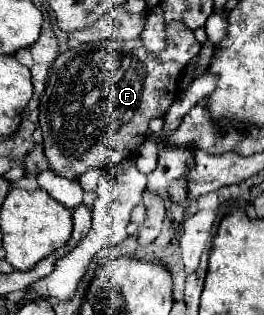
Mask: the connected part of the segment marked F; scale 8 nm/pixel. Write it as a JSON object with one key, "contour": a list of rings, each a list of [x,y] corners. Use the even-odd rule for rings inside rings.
{"contour":[[[183,21],[167,25],[167,39],[171,45],[163,53],[147,53],[139,39],[109,39],[75,45],[55,59],[39,103],[45,157],[55,175],[79,181],[89,169],[104,169],[109,161],[119,163],[135,155],[141,145],[137,137],[149,137],[149,121],[173,105],[181,73],[201,51],[201,43]]]}

